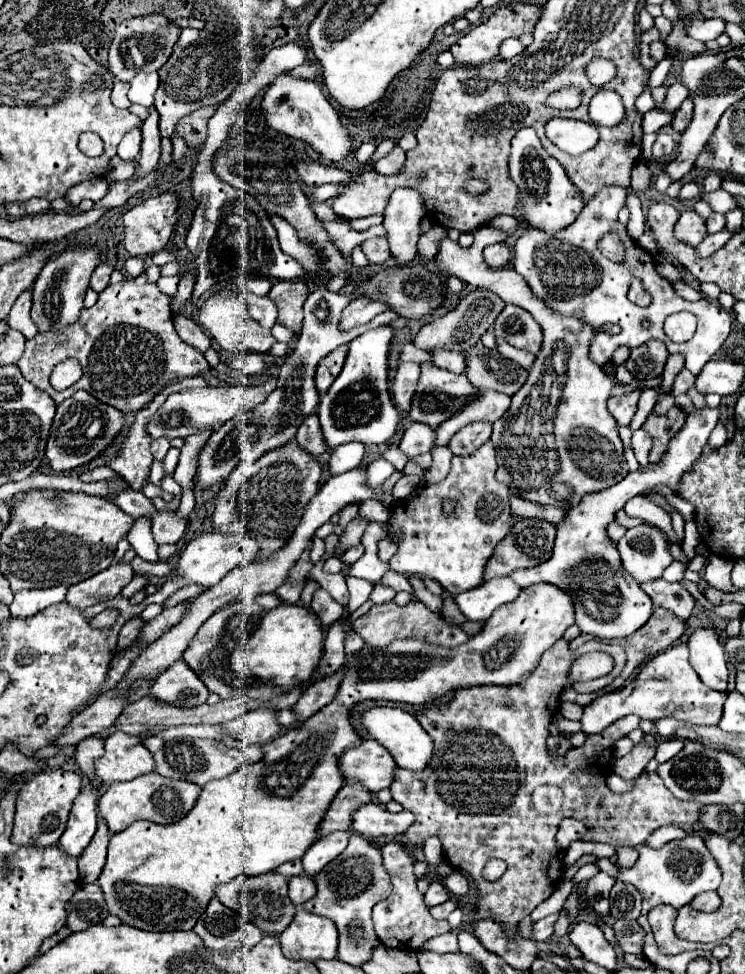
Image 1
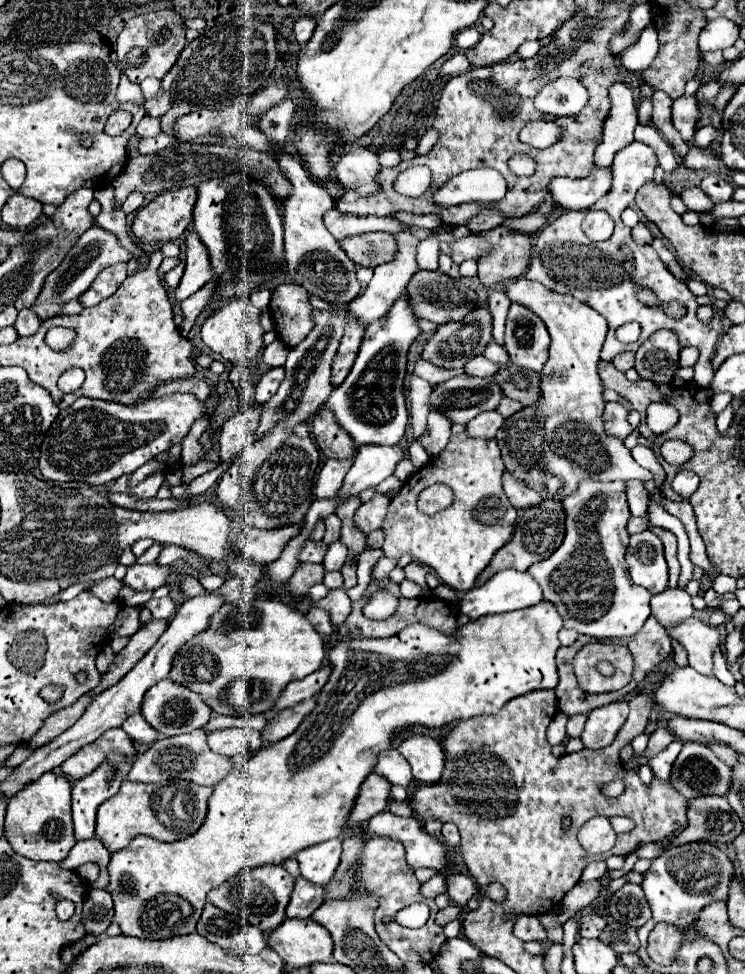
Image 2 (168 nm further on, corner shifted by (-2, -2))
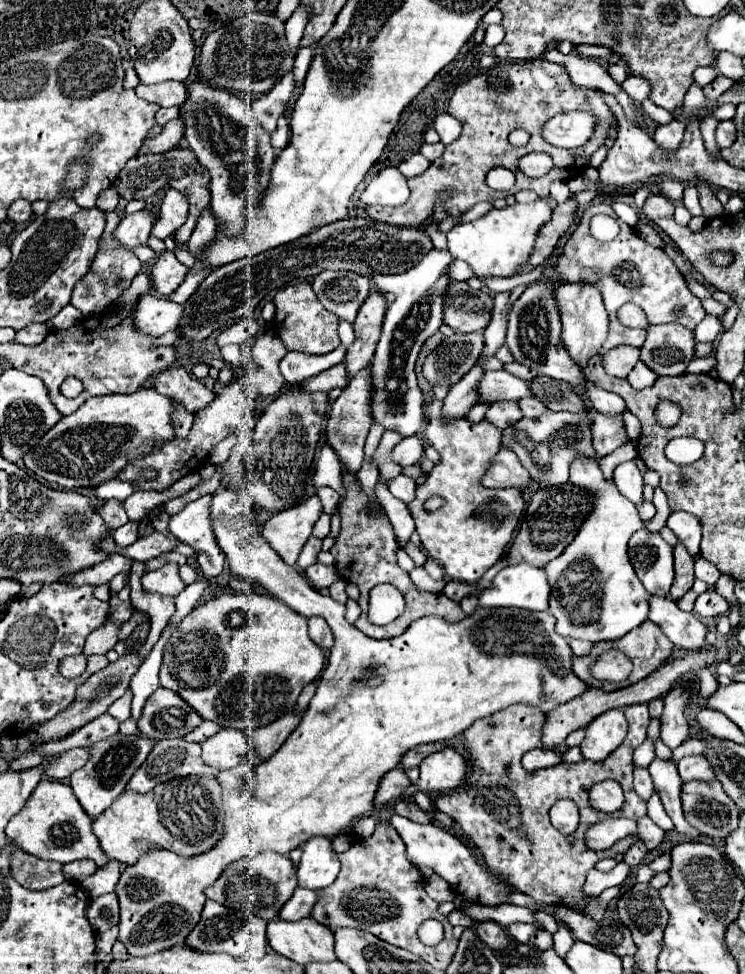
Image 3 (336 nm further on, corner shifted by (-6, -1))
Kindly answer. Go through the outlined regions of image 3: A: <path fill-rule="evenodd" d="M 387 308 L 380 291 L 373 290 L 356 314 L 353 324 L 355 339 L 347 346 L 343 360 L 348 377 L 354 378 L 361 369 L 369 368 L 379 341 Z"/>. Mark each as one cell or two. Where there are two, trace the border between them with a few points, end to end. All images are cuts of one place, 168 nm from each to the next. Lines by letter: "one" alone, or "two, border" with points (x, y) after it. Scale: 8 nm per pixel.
A: one

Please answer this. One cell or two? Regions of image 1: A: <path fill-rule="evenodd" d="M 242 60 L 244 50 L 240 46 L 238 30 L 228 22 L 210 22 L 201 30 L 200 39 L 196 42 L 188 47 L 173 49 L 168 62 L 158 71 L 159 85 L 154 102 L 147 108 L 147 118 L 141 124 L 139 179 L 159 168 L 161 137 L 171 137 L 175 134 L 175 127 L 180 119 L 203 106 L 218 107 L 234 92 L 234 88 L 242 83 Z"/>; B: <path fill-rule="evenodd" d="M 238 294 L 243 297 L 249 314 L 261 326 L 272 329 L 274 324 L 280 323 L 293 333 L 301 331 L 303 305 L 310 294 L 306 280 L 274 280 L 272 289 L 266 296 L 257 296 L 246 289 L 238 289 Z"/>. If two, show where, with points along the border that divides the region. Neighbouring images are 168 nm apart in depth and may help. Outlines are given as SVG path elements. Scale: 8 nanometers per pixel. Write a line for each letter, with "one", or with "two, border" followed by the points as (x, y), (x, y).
A: two, border (153, 105), (158, 114), (158, 130), (161, 136)
B: two, border (266, 295), (275, 303), (277, 322)

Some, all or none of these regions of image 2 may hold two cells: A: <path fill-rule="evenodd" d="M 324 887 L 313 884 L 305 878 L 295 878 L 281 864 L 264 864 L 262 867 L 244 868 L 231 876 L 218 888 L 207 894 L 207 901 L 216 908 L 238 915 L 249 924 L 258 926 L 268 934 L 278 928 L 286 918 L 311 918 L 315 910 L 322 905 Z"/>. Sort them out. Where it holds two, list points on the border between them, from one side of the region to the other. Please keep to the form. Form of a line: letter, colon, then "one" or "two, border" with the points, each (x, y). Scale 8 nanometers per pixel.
A: two, border (295, 879), (284, 910), (286, 917)

